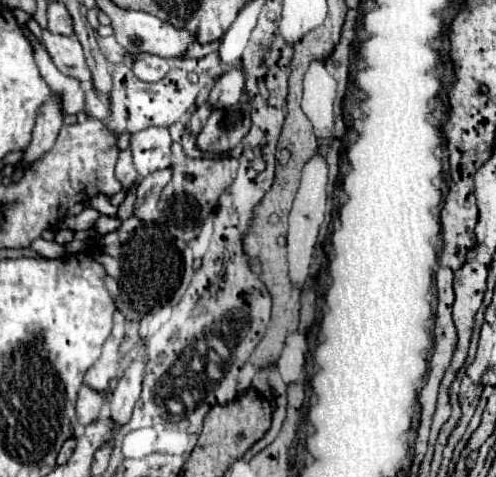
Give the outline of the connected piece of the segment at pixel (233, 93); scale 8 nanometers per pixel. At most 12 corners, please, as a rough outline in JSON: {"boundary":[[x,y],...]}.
{"boundary":[[241,68],[215,80],[207,104],[211,110],[239,102],[245,86]]}

